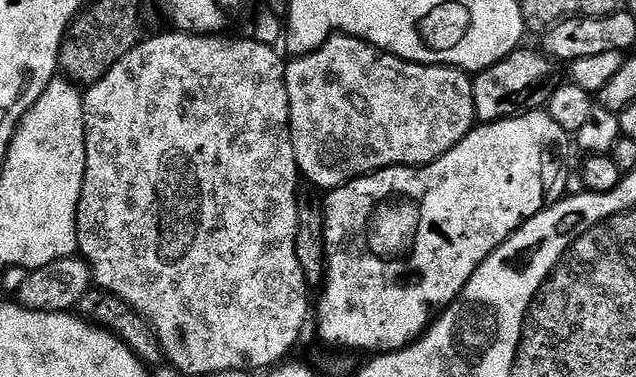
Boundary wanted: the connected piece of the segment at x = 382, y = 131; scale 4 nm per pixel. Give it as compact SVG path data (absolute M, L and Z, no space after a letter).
M333 34L321 48L307 52L305 56L295 57L285 67L284 73L286 74L286 90L290 98L290 126L292 127L292 145L296 155L296 165L300 167L305 181L309 180L314 187L324 188L323 190L340 188L343 184L348 184L360 176L370 176L372 173L380 171L381 168L433 164L437 158L444 156L454 146L458 146L458 142L462 142L462 138L469 136L472 129L478 124L469 73L439 64L415 64L409 60L401 60L391 52L381 52L379 48L372 47L365 40L358 40L347 34Z

